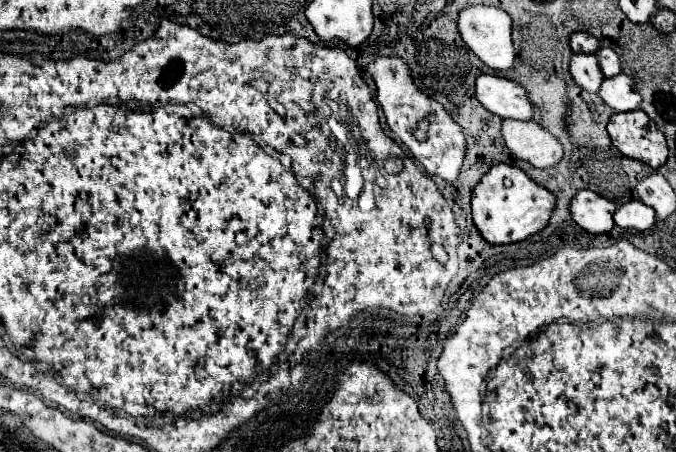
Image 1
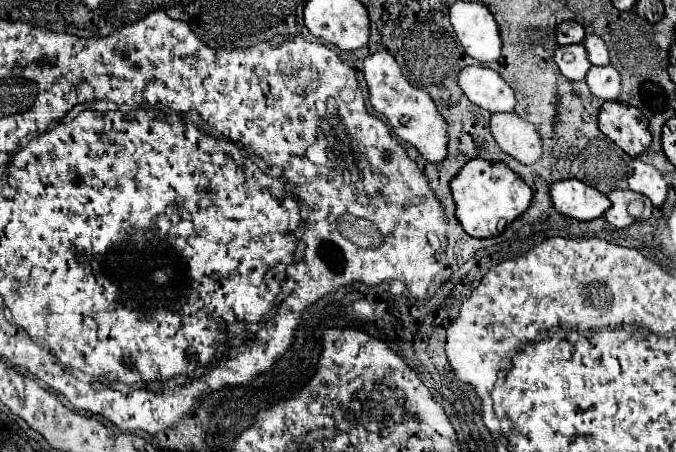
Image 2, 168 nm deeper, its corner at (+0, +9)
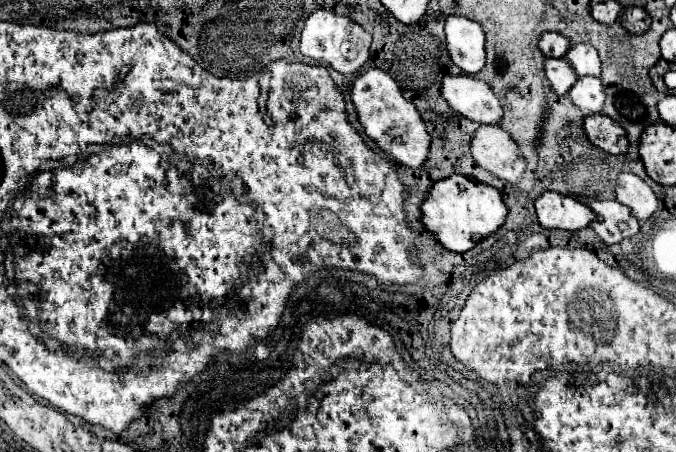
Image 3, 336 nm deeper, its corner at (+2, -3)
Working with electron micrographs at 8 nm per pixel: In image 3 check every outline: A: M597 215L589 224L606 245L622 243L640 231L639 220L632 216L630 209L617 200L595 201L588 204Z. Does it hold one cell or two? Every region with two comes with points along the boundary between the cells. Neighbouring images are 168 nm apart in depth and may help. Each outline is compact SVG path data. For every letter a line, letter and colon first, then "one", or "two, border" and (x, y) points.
A: one

